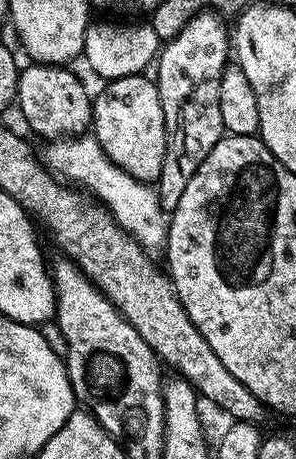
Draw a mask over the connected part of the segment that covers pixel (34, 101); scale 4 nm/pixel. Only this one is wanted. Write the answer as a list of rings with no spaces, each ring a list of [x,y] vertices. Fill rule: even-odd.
[[[27,64],[19,72],[17,110],[23,113],[27,126],[43,140],[83,136],[93,126],[93,98],[83,82],[66,65]]]

